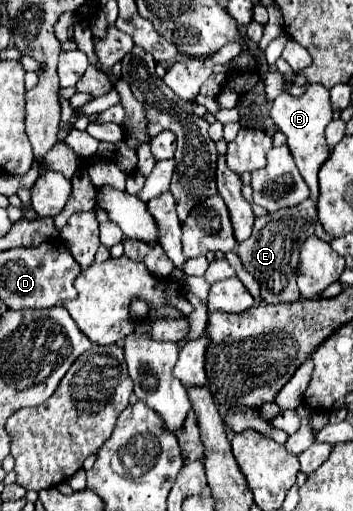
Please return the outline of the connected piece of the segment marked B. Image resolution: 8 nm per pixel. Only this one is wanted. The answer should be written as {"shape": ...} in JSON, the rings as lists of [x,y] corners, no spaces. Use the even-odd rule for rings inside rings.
{"shape":[[[315,83],[307,85],[307,91],[301,97],[293,97],[289,93],[279,95],[271,107],[271,119],[277,125],[277,129],[287,137],[287,145],[293,153],[297,169],[301,171],[305,183],[311,189],[313,201],[317,201],[317,197],[319,197],[317,173],[329,157],[329,147],[325,141],[325,127],[331,121],[331,117],[333,117],[333,111],[331,111],[331,103],[329,103],[329,91],[323,85],[315,85]]]}

